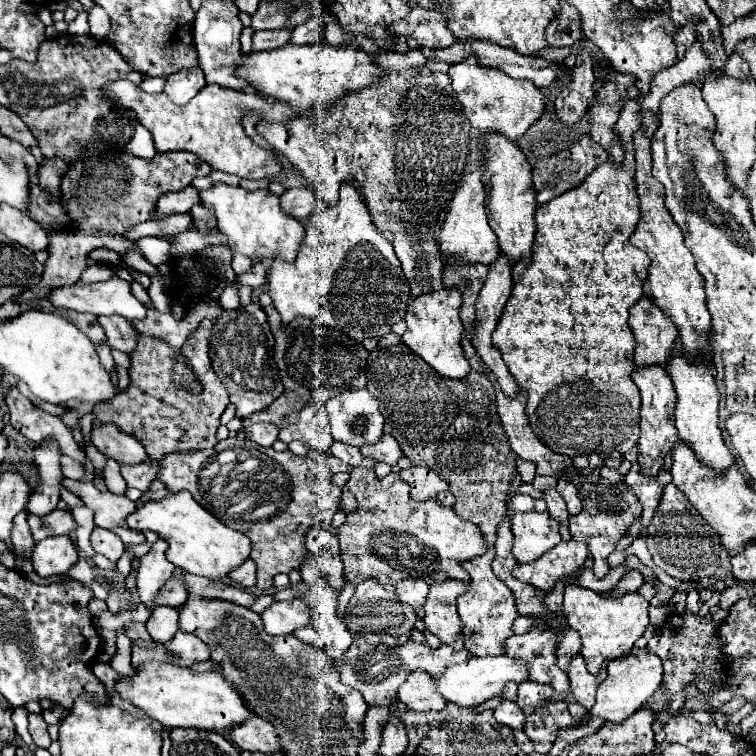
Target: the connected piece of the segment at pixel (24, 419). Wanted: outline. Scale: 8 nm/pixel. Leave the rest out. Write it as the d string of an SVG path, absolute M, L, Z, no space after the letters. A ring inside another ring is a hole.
M10 386L4 402L10 412L10 424L22 436L26 436L30 442L40 442L48 436L54 436L62 448L62 454L84 464L84 450L76 444L70 428L62 422L60 416L52 416L40 410L26 396L22 396L16 386Z

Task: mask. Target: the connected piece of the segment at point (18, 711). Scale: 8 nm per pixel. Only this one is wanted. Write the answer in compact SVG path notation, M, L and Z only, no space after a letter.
M14 708L14 714L12 714L12 722L16 724L16 732L22 736L22 740L25 744L33 743L33 740L28 731L28 715L29 712L26 708Z

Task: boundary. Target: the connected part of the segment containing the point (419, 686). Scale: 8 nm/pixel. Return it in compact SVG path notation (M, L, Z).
M416 670L412 672L406 682L398 688L400 702L406 704L406 708L422 712L422 710L442 710L446 706L444 696L436 690L436 684L430 676Z

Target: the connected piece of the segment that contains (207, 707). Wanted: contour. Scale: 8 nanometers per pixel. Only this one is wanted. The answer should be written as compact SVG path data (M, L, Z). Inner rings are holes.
M146 662L140 664L136 676L124 678L116 684L118 694L124 700L130 700L134 706L144 710L150 718L158 720L164 728L200 728L200 730L232 730L248 716L250 712L244 696L218 672L190 672L188 668L180 668L164 662Z

